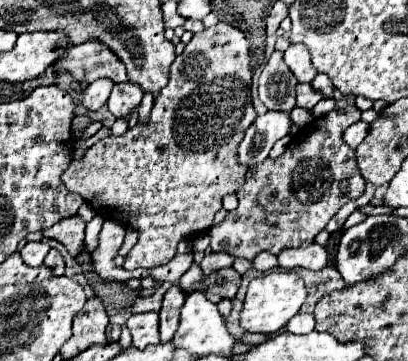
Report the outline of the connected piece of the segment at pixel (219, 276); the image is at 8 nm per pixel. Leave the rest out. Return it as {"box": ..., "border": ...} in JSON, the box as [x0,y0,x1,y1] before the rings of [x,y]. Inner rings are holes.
{"box":[190,268,242,298],"border":[[[224,268],[224,270],[216,270],[210,276],[204,276],[200,284],[196,284],[194,288],[190,288],[190,292],[198,292],[198,290],[208,290],[214,292],[222,298],[234,298],[238,292],[242,276],[234,270],[234,268]]]}

